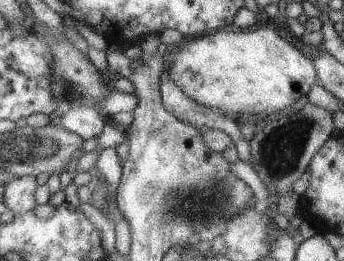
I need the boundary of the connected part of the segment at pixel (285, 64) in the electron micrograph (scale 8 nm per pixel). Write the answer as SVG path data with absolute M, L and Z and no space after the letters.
M269 28L258 30L239 30L239 32L220 29L215 34L199 35L189 38L181 50L166 55L166 69L171 81L175 83L185 96L189 96L200 105L220 110L227 117L232 115L255 114L268 117L278 114L292 106L302 96L307 96L315 84L319 84L314 63L303 54L304 52L288 43Z

